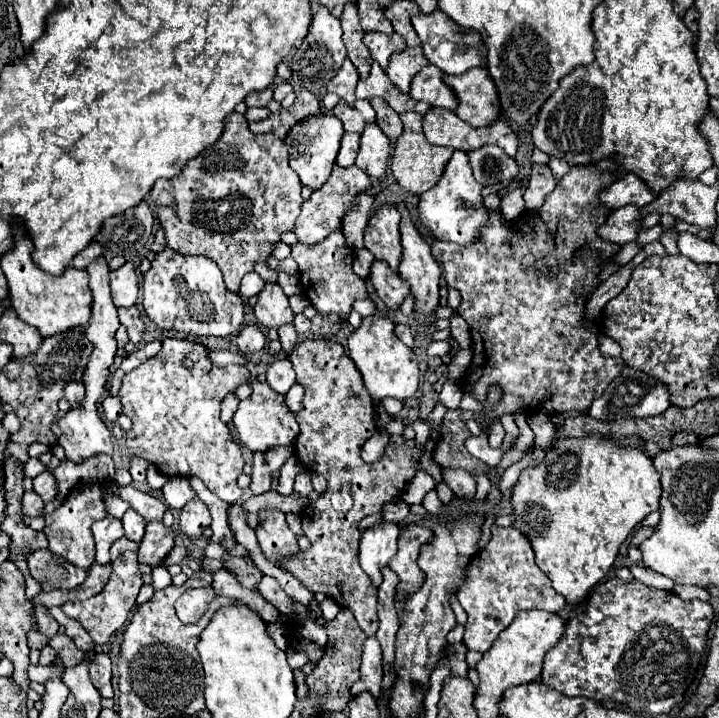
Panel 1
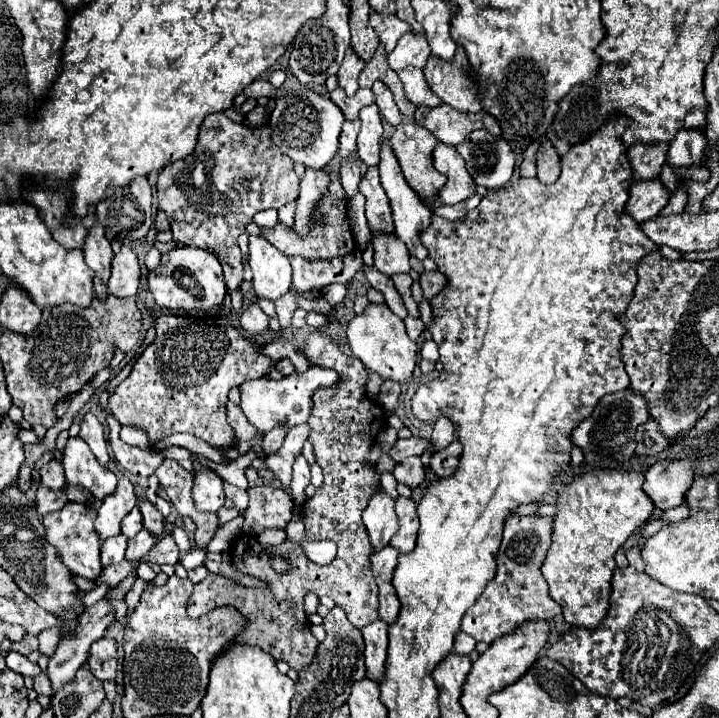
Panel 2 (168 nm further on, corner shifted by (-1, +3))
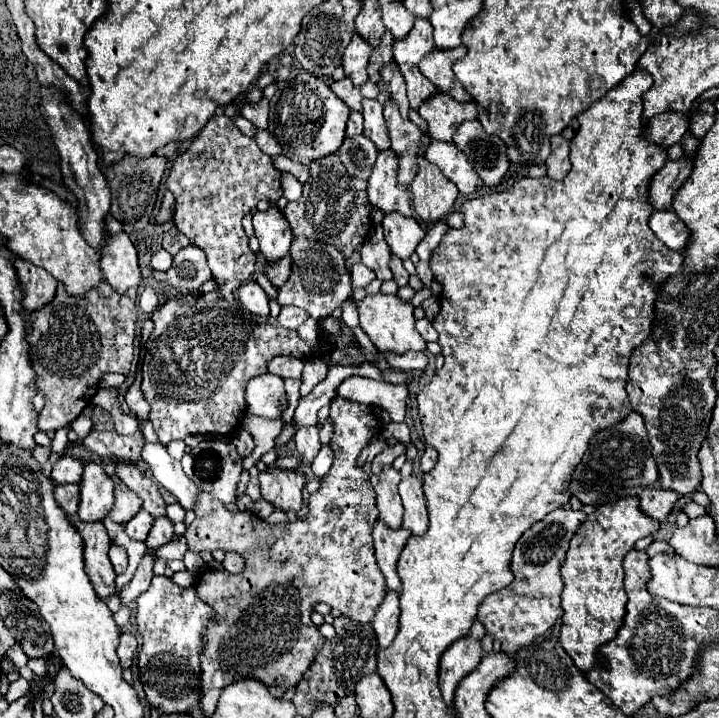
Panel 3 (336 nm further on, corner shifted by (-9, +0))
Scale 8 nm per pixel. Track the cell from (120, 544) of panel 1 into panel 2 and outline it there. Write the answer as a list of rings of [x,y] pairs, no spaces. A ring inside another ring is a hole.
[[[125,535],[105,539],[103,545],[101,545],[101,563],[111,565],[111,563],[123,561],[125,559],[125,547],[127,547],[127,537]]]

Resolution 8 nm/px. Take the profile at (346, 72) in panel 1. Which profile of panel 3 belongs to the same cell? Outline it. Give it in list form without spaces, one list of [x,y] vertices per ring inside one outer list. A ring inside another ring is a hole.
[[[353,34],[349,46],[345,48],[345,54],[343,54],[343,68],[355,86],[361,86],[363,82],[369,80],[367,78],[369,54],[371,54],[371,46],[359,34]]]

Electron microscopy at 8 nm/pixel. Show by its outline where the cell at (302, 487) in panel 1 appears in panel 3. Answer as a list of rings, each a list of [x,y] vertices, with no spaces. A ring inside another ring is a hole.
[[[307,426],[299,428],[295,434],[295,446],[303,462],[311,462],[317,456],[317,442],[319,442],[319,430],[317,426]]]

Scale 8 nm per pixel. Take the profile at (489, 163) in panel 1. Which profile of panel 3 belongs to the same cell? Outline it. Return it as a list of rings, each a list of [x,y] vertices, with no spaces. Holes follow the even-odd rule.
[[[477,120],[463,122],[463,126],[457,128],[453,142],[465,152],[485,186],[495,188],[507,174],[509,160],[505,154],[505,142],[487,134]]]

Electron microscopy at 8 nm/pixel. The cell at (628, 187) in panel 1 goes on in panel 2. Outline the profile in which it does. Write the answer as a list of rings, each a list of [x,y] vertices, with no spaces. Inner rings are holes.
[[[635,143],[627,151],[631,169],[633,169],[633,183],[659,179],[663,163],[667,159],[667,149],[669,149],[669,143],[651,143],[651,145]]]

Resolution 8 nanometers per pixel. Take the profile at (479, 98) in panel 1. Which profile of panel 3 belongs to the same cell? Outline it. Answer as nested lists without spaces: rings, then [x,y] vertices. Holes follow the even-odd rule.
[[[463,44],[457,48],[449,48],[449,50],[433,48],[433,54],[427,54],[427,58],[421,60],[419,70],[441,92],[449,94],[451,98],[455,98],[459,102],[465,102],[465,100],[471,100],[471,96],[465,92],[465,88],[461,86],[461,82],[457,82],[457,78],[453,74],[453,62],[457,62],[463,56],[465,56]]]

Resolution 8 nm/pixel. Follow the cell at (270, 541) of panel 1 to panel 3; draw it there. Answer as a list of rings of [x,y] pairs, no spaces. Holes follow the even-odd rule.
[[[267,468],[259,474],[261,496],[271,502],[277,510],[297,512],[303,504],[305,474],[301,470]]]

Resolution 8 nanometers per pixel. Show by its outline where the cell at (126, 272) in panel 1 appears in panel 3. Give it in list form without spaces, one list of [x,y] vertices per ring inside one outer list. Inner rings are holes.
[[[105,232],[99,266],[103,272],[103,280],[119,294],[123,294],[131,286],[139,286],[141,282],[137,250],[125,232]]]

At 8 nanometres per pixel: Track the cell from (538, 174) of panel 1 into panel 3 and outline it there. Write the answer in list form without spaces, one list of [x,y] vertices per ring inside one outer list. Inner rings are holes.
[[[561,134],[551,138],[551,156],[547,160],[547,176],[553,180],[563,180],[571,170],[569,162],[569,140]]]

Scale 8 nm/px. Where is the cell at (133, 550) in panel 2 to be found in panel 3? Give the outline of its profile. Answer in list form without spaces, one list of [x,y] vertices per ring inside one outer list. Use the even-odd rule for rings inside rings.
[[[161,516],[161,518],[155,518],[145,544],[149,548],[159,548],[159,546],[165,546],[171,540],[171,536],[173,536],[173,522],[167,516]]]

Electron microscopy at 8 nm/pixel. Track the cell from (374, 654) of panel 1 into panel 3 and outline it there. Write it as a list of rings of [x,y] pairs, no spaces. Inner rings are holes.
[[[387,590],[381,608],[377,608],[377,614],[373,616],[373,628],[379,640],[379,648],[387,648],[395,634],[397,634],[397,626],[399,626],[399,594],[393,590]]]

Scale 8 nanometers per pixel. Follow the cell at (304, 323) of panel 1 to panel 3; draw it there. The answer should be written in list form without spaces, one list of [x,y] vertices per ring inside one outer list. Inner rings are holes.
[[[283,306],[281,312],[279,312],[279,316],[277,316],[277,322],[279,322],[281,326],[285,326],[285,328],[299,328],[299,326],[305,322],[307,316],[309,316],[309,314],[307,314],[305,310],[301,310],[301,308]]]

